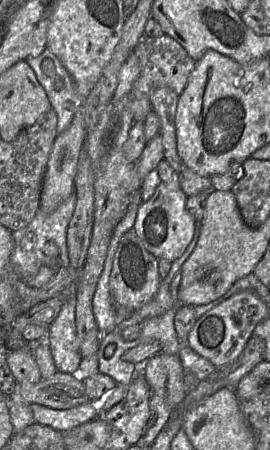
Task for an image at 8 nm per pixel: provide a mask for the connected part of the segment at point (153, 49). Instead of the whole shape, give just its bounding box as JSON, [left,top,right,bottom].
[132,33,196,101]

